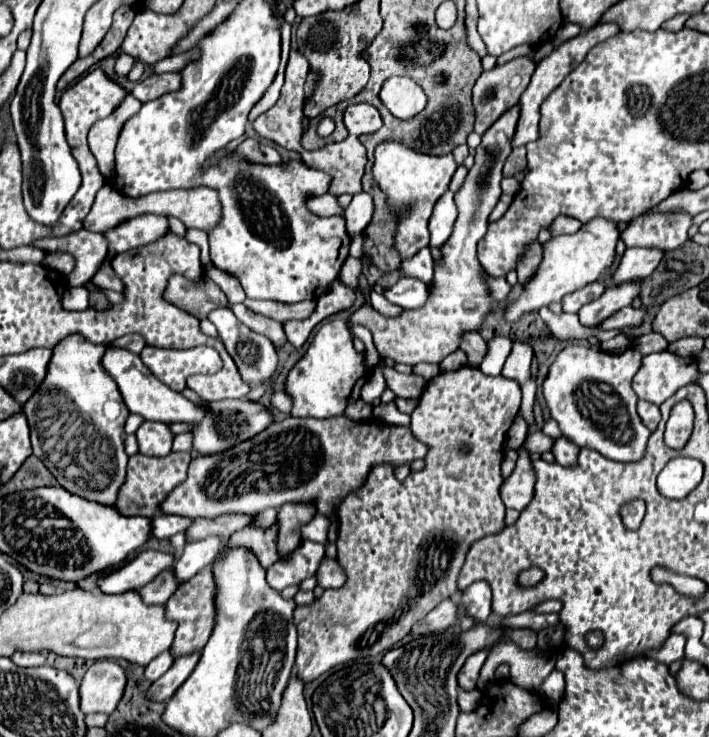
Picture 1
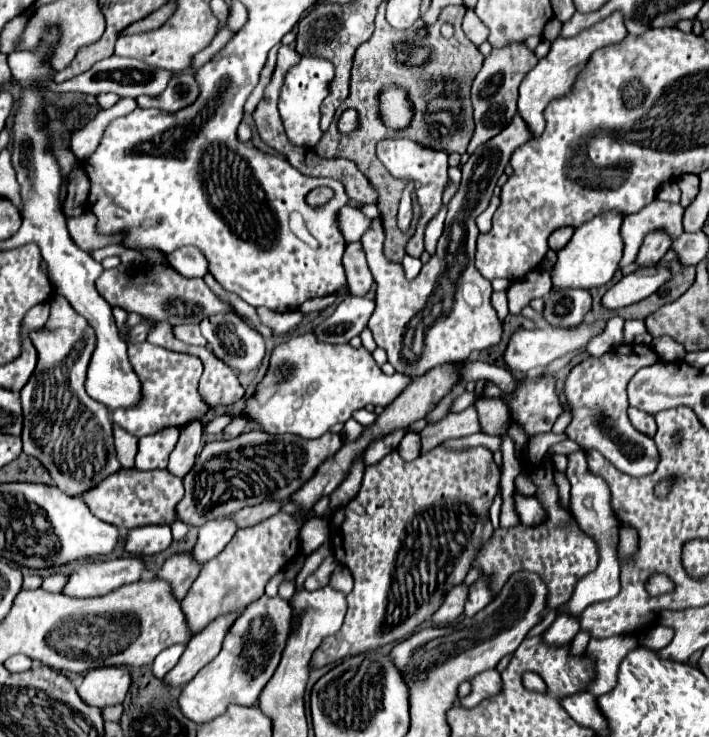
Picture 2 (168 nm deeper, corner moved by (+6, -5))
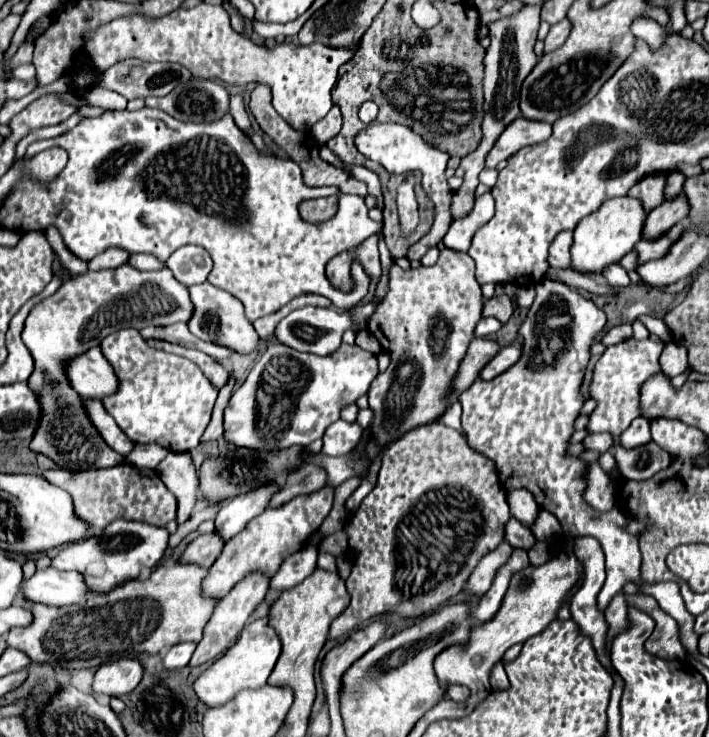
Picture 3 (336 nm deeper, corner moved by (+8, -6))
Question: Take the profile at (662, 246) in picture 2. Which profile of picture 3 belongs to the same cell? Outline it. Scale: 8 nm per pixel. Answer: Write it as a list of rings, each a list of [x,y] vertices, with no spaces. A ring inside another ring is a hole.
[[[679,195],[673,201],[665,201],[663,205],[655,207],[643,225],[643,239],[659,239],[659,235],[663,235],[663,231],[669,231],[669,227],[673,227],[675,223],[679,223],[681,219],[687,217],[689,211],[689,203],[685,195]]]

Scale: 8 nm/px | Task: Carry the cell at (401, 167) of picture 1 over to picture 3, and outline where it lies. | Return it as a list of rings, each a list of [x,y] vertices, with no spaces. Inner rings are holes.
[[[383,123],[383,125],[369,125],[367,129],[363,129],[357,139],[355,139],[355,145],[357,149],[371,161],[377,161],[381,163],[389,173],[409,173],[409,171],[421,171],[421,185],[423,185],[423,191],[425,195],[435,203],[435,223],[431,227],[431,231],[421,237],[415,245],[409,247],[409,253],[407,253],[407,259],[409,261],[419,261],[425,251],[433,245],[437,245],[447,229],[449,229],[449,223],[451,223],[451,213],[449,213],[449,207],[451,207],[451,197],[453,197],[453,191],[451,187],[447,185],[447,179],[445,179],[445,167],[447,167],[447,161],[449,161],[449,155],[439,151],[437,147],[433,147],[431,143],[425,143],[419,135],[415,135],[409,127],[403,127],[403,125],[395,125],[395,123]]]

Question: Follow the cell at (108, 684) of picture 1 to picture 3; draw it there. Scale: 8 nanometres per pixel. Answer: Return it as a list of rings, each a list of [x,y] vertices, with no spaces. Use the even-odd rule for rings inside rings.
[[[121,657],[97,669],[91,685],[91,693],[109,695],[109,697],[127,695],[137,687],[137,683],[141,681],[141,675],[143,675],[143,667],[137,659]]]

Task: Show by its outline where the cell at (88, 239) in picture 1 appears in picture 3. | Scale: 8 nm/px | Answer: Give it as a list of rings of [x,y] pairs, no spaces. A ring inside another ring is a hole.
[[[129,255],[129,261],[127,261],[131,267],[135,267],[135,269],[147,269],[147,271],[151,271],[151,269],[161,269],[161,267],[165,267],[157,257],[153,257],[153,255]]]

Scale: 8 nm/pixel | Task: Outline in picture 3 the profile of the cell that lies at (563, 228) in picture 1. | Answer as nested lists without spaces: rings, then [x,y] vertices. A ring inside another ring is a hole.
[[[563,231],[555,237],[549,247],[549,265],[551,267],[569,267],[569,247],[573,243],[573,231]]]

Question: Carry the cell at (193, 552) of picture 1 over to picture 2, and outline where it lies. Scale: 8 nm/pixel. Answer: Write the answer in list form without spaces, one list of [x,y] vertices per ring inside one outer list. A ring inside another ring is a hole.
[[[223,516],[223,518],[215,518],[213,522],[207,522],[205,526],[199,528],[199,540],[193,548],[193,556],[197,562],[205,564],[211,558],[215,558],[233,538],[233,534],[237,532],[237,524],[233,520],[233,516]]]

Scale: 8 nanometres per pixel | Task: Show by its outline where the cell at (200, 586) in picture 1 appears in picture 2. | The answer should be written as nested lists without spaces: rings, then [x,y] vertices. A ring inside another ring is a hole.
[[[279,512],[261,524],[241,528],[229,546],[223,548],[213,560],[209,560],[199,578],[189,588],[187,596],[181,602],[185,610],[189,628],[197,634],[203,626],[207,626],[213,618],[233,612],[237,608],[245,608],[247,604],[259,600],[263,596],[265,584],[281,572],[299,552],[299,528],[301,522],[285,512]]]

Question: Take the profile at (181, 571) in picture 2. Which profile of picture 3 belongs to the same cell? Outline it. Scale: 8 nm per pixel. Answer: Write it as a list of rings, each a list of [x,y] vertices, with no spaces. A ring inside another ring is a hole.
[[[217,533],[199,535],[185,547],[185,551],[177,559],[177,563],[195,563],[199,567],[209,569],[213,565],[213,561],[217,559],[217,555],[221,553],[221,549],[223,549],[223,541],[217,539]]]

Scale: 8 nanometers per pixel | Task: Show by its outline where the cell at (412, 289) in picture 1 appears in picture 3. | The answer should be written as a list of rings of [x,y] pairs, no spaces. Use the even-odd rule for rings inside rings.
[[[303,307],[303,309],[297,309],[293,313],[289,313],[275,329],[275,337],[279,343],[285,343],[297,351],[307,351],[307,353],[315,353],[315,355],[329,355],[333,351],[339,349],[341,345],[341,337],[343,333],[351,329],[351,331],[359,331],[359,325],[353,321],[351,317],[351,311],[335,311],[335,309],[321,309],[321,307]]]

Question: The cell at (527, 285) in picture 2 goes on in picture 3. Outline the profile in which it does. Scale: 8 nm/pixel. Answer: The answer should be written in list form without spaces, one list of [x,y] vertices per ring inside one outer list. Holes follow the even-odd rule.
[[[501,295],[501,297],[495,297],[495,299],[485,301],[483,315],[493,315],[493,317],[497,317],[501,323],[507,323],[509,317],[513,315],[513,307],[511,307],[509,297],[507,297],[507,295]]]

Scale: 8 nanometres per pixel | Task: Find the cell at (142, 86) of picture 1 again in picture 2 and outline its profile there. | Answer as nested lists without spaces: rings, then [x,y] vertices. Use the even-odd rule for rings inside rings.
[[[191,70],[175,74],[173,82],[155,98],[151,96],[141,96],[137,98],[137,104],[141,108],[161,108],[165,112],[177,112],[187,106],[191,106],[199,98],[199,84],[195,80],[195,74]]]

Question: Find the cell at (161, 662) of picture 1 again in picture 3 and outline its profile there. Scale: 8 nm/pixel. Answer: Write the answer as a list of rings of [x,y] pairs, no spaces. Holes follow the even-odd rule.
[[[179,643],[179,645],[173,645],[165,657],[163,657],[163,667],[165,669],[181,669],[189,663],[193,651],[195,651],[195,643]]]

